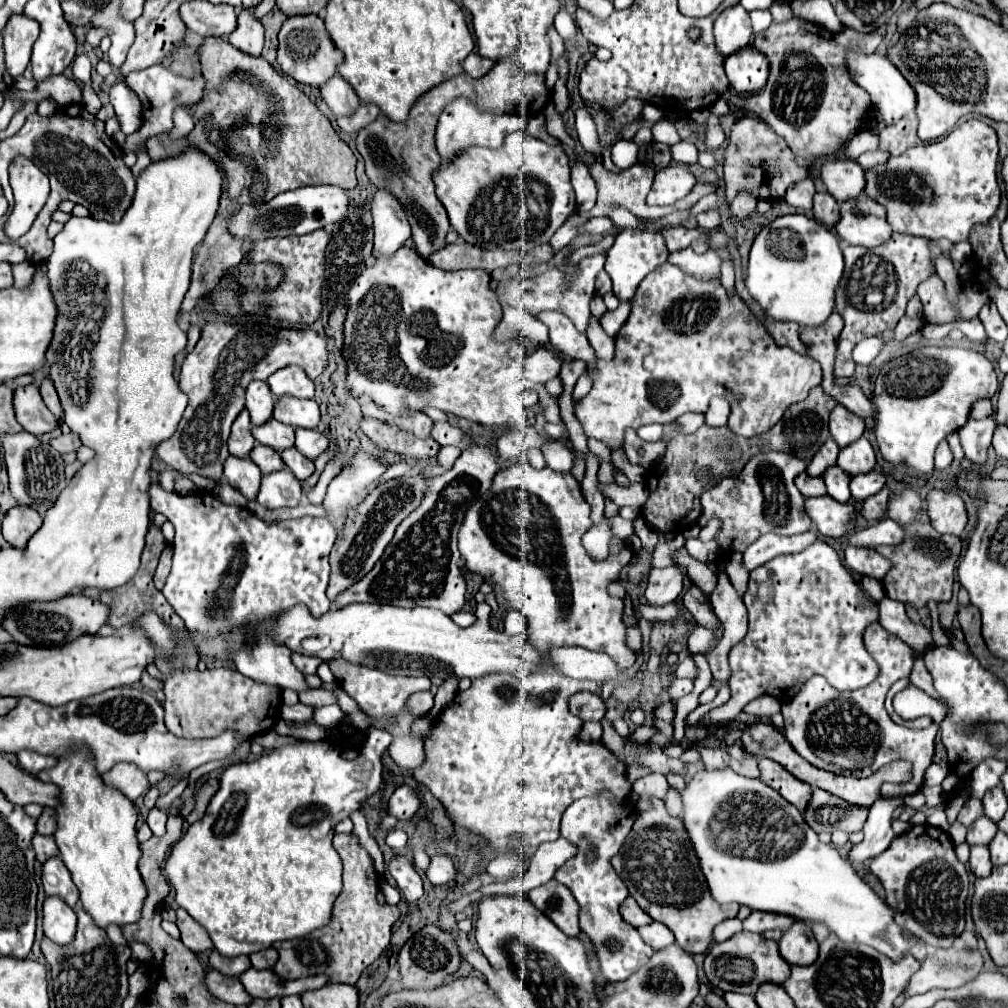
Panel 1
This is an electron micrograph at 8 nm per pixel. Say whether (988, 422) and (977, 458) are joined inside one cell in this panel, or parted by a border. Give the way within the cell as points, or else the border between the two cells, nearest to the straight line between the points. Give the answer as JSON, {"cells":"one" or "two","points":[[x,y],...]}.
{"cells":"one","points":[[970,430],[976,458]]}

